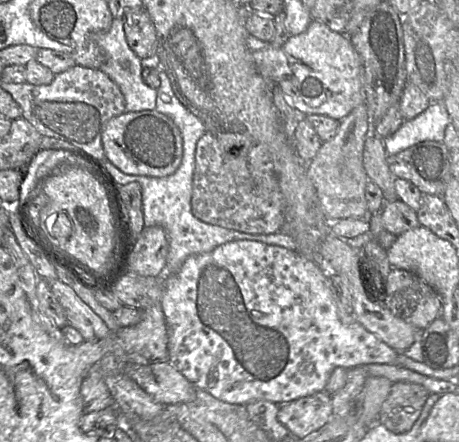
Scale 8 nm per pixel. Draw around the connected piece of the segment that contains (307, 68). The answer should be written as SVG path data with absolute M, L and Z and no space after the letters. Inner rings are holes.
M312 20L307 30L301 34L290 36L281 47L274 47L253 36L248 37L247 45L258 72L271 84L277 85L289 105L305 115L318 114L341 121L353 109L365 101L363 89L363 65L349 38L332 31L324 24Z

